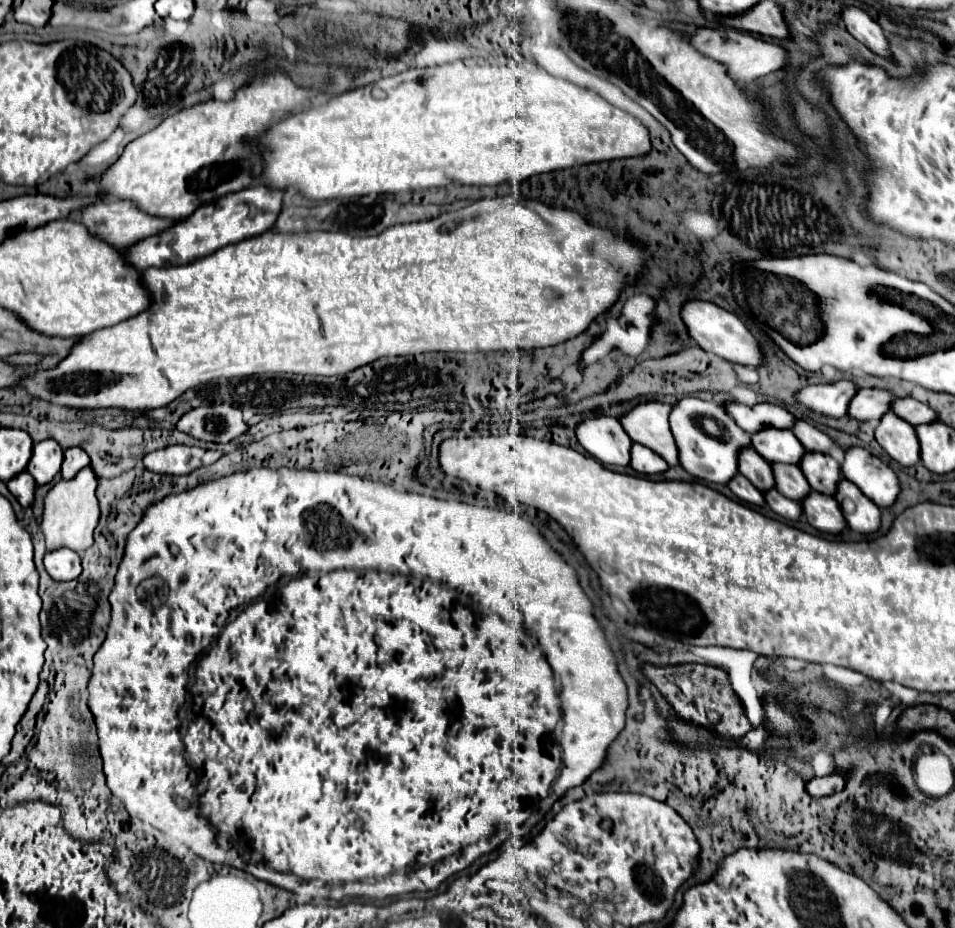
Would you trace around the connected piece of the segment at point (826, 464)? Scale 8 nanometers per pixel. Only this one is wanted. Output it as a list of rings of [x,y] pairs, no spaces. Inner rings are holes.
[[[808,453],[806,459],[802,459],[800,469],[814,491],[818,491],[822,495],[836,493],[836,485],[842,479],[842,469],[830,455]]]

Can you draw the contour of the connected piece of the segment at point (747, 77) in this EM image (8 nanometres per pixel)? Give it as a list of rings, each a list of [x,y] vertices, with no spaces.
[[[702,27],[696,31],[696,35],[692,35],[692,45],[700,51],[704,51],[704,55],[712,57],[714,61],[722,63],[728,67],[730,77],[736,83],[750,83],[758,77],[764,77],[772,71],[778,71],[782,67],[788,65],[788,53],[774,43],[762,41],[758,37],[752,37],[746,31],[736,31],[736,29],[710,29],[710,27]]]

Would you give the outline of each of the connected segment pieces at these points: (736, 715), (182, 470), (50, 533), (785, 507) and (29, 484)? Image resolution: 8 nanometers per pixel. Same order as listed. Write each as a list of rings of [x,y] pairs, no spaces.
[[[644,665],[644,675],[660,689],[660,693],[672,703],[672,707],[684,717],[698,725],[710,725],[708,711],[716,711],[720,715],[720,733],[730,735],[734,739],[744,737],[750,731],[750,723],[744,715],[742,703],[734,695],[730,687],[730,679],[722,669],[708,667],[708,665],[674,665],[674,667],[656,667]]]
[[[170,445],[166,449],[158,449],[154,453],[144,455],[144,467],[154,473],[186,475],[202,465],[212,465],[220,457],[220,451],[206,451],[188,445]]]
[[[86,467],[74,479],[58,481],[48,491],[48,495],[44,499],[42,521],[40,521],[40,529],[44,533],[48,551],[68,547],[68,549],[72,549],[76,553],[82,553],[94,543],[92,531],[94,531],[96,521],[100,517],[100,507],[98,507],[98,499],[96,499],[96,487],[98,487],[98,479],[92,473],[92,469]]]
[[[776,489],[766,491],[764,497],[766,497],[768,507],[770,507],[776,515],[780,515],[780,517],[784,517],[784,519],[788,519],[788,521],[798,521],[798,519],[802,517],[802,505],[800,505],[800,503],[794,503],[794,501],[790,501],[790,499],[786,499],[786,497],[784,497],[782,493],[778,493]]]
[[[22,471],[20,475],[16,475],[14,479],[8,481],[8,491],[18,499],[18,503],[22,507],[32,505],[34,489],[36,489],[36,483],[34,483],[34,479],[32,479],[32,475],[28,471]]]

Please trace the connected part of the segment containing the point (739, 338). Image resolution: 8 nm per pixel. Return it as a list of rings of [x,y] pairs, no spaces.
[[[690,301],[682,307],[682,319],[688,327],[690,337],[708,353],[714,353],[716,357],[730,361],[730,363],[738,363],[738,365],[746,365],[746,367],[762,367],[766,363],[754,335],[748,331],[748,327],[730,311],[710,303],[710,301]]]

